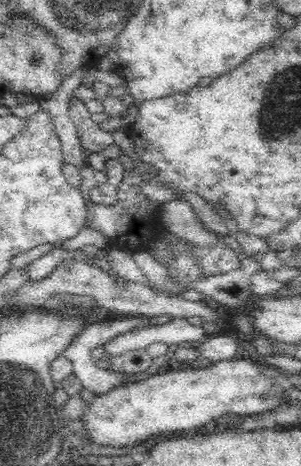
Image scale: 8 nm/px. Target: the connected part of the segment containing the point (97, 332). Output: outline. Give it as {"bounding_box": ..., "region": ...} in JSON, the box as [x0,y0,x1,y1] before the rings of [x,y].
{"bounding_box":[63,315,155,394],"region":[[[128,315],[125,319],[119,319],[115,321],[91,321],[88,323],[73,339],[71,339],[71,343],[63,349],[63,355],[71,361],[74,367],[75,377],[82,383],[82,386],[92,391],[96,394],[104,394],[108,391],[111,391],[113,388],[119,385],[119,381],[123,381],[126,377],[126,373],[115,371],[115,370],[105,370],[99,368],[96,364],[96,361],[91,357],[92,350],[98,348],[99,346],[103,346],[104,343],[109,340],[115,338],[116,336],[131,332],[136,328],[145,328],[147,326],[152,326],[153,320],[155,316],[131,316]]]}

